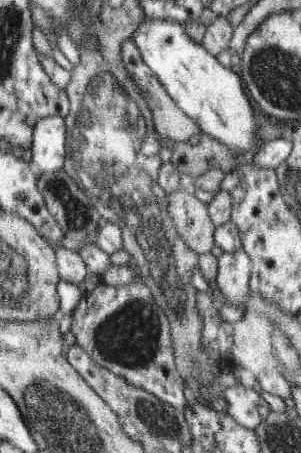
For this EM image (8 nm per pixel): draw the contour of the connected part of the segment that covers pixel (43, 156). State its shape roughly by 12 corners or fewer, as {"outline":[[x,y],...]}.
{"outline":[[42,118],[32,160],[43,172],[64,166],[65,119]]}

